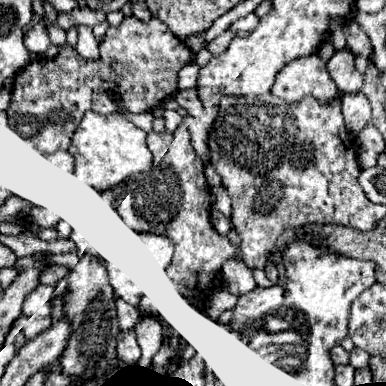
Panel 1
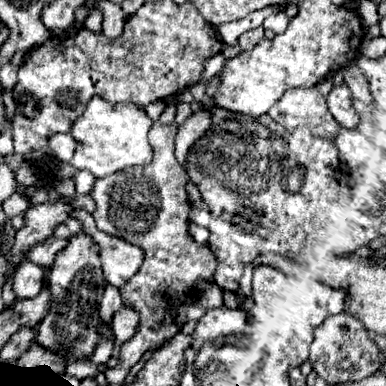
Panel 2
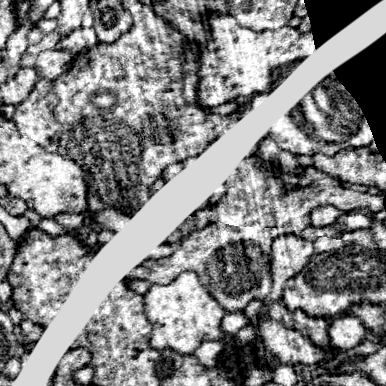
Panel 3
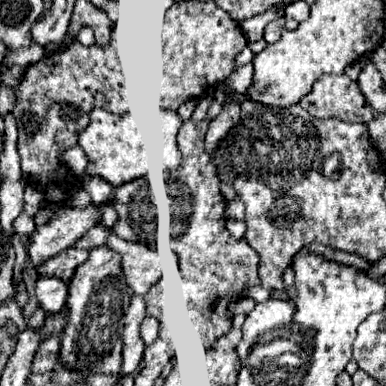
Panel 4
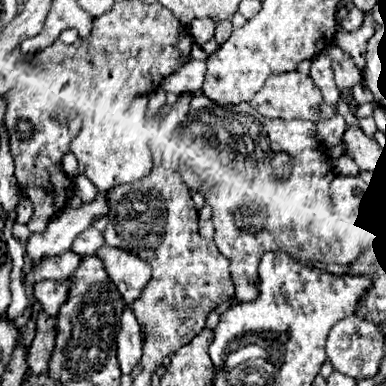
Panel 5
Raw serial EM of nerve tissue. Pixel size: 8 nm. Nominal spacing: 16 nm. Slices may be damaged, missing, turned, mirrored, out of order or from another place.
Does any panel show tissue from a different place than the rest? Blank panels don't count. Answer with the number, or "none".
none

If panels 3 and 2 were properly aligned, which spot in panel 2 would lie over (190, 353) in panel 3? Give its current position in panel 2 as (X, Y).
(71, 129)

